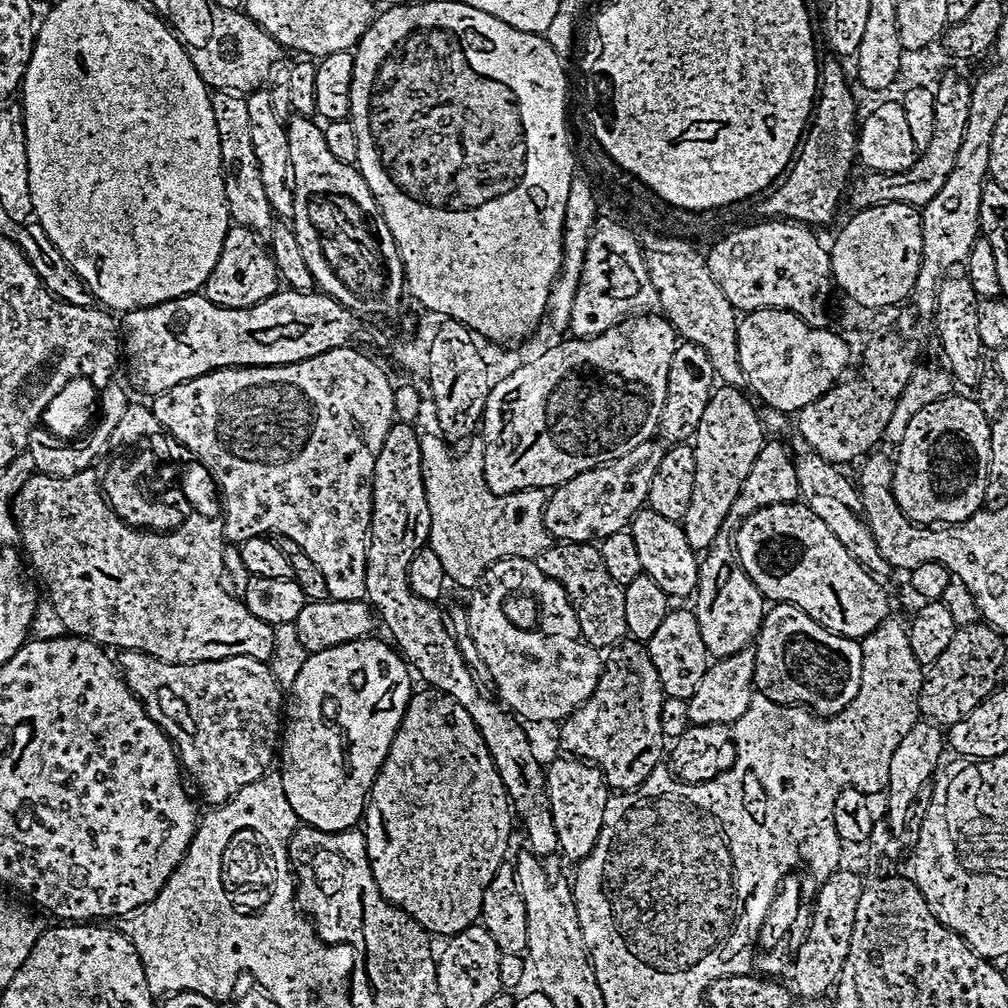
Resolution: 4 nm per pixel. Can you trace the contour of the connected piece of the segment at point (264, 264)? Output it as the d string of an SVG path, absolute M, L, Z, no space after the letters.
M232 226L222 242L222 254L218 254L218 262L214 262L214 270L210 270L202 293L210 302L223 308L249 308L277 295L276 284L276 267L267 243L249 228Z

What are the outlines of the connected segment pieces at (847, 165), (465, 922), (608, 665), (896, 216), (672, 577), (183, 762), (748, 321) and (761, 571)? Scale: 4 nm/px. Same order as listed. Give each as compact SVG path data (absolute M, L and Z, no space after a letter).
M827 46L819 49L818 60L816 98L812 112L808 116L804 135L790 167L783 173L779 183L763 197L765 200L760 204L761 217L787 218L789 221L799 222L805 226L826 223L840 204L840 195L848 184L852 163L854 165L857 163L856 100L848 89L848 80L844 77L843 66L840 65L843 63Z
M413 691L412 697L408 699L404 717L394 734L394 742L382 762L376 781L372 783L371 792L368 794L368 802L362 817L362 831L366 838L368 861L373 870L374 881L377 882L381 894L394 906L400 907L406 914L417 919L426 931L436 936L438 934L441 938L447 938L455 936L463 928L477 923L486 886L490 886L494 874L500 869L501 864L505 863L504 851L507 850L508 839L512 836L514 812L510 807L508 792L504 789L502 778L488 753L486 742L482 738L478 726L474 726L474 718L470 718L470 714L466 714L466 710L462 710L462 706L458 702L454 702L454 698L450 698L445 692L423 691Z
M631 638L621 640L607 653L604 671L598 678L598 686L594 686L594 694L590 694L590 698L586 698L586 702L582 702L582 706L574 709L559 725L563 751L595 764L604 773L604 782L609 789L637 788L650 774L650 770L661 767L660 755L666 752L666 737L662 730L662 702L665 698L658 670L654 670L654 662L650 662L647 647Z
M869 203L869 208L856 212L844 224L844 229L830 244L832 258L832 278L837 289L840 288L855 303L865 304L868 308L891 308L899 305L899 300L907 301L912 295L912 287L918 278L922 258L922 230L920 212L907 203Z
M645 506L632 519L630 531L634 538L634 546L638 546L638 558L644 567L643 575L654 578L654 582L662 586L669 598L691 597L700 577L700 560L697 549L692 548L690 542L686 542L683 527L677 521L662 518L662 514Z
M124 650L119 653L118 663L128 689L141 700L156 725L172 739L181 769L191 783L193 780L200 787L209 805L226 803L234 794L238 794L238 790L242 790L242 786L265 775L271 769L268 768L271 764L273 767L278 741L282 736L282 709L286 696L265 661L249 656L231 656L193 664L171 664L148 656L145 652Z
M759 308L737 323L738 358L753 388L769 408L795 414L832 389L848 368L848 344L827 327L813 328L783 308Z
M803 502L771 504L751 512L734 529L734 547L742 570L746 570L754 586L758 586L765 601L798 606L826 630L836 632L839 636L848 636L851 640L860 640L889 619L888 596L876 581L879 579L849 554L846 546L834 538L826 522L822 522L822 518L818 518L818 514L811 512Z

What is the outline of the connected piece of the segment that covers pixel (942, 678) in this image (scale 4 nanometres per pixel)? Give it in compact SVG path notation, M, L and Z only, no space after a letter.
M977 622L959 625L954 638L950 638L950 646L946 646L943 654L927 665L924 681L920 683L919 715L941 726L962 722L974 706L996 691L1001 679L1000 667L1004 664L1004 644L1005 637L991 624Z

